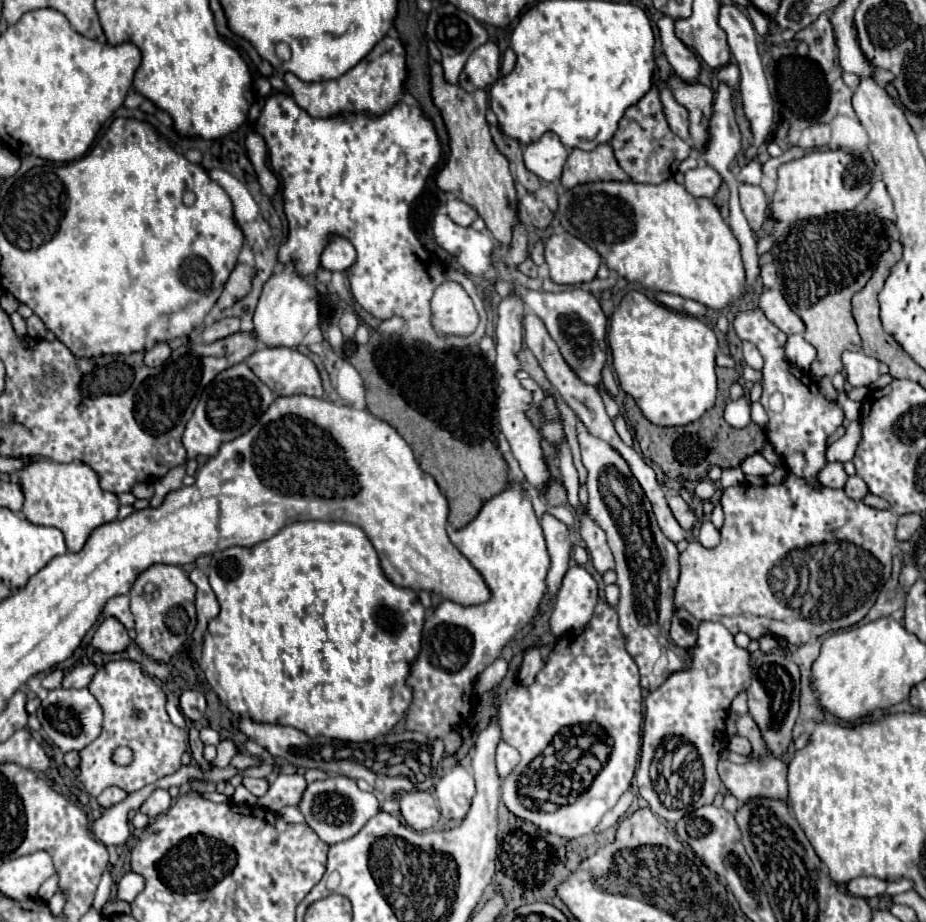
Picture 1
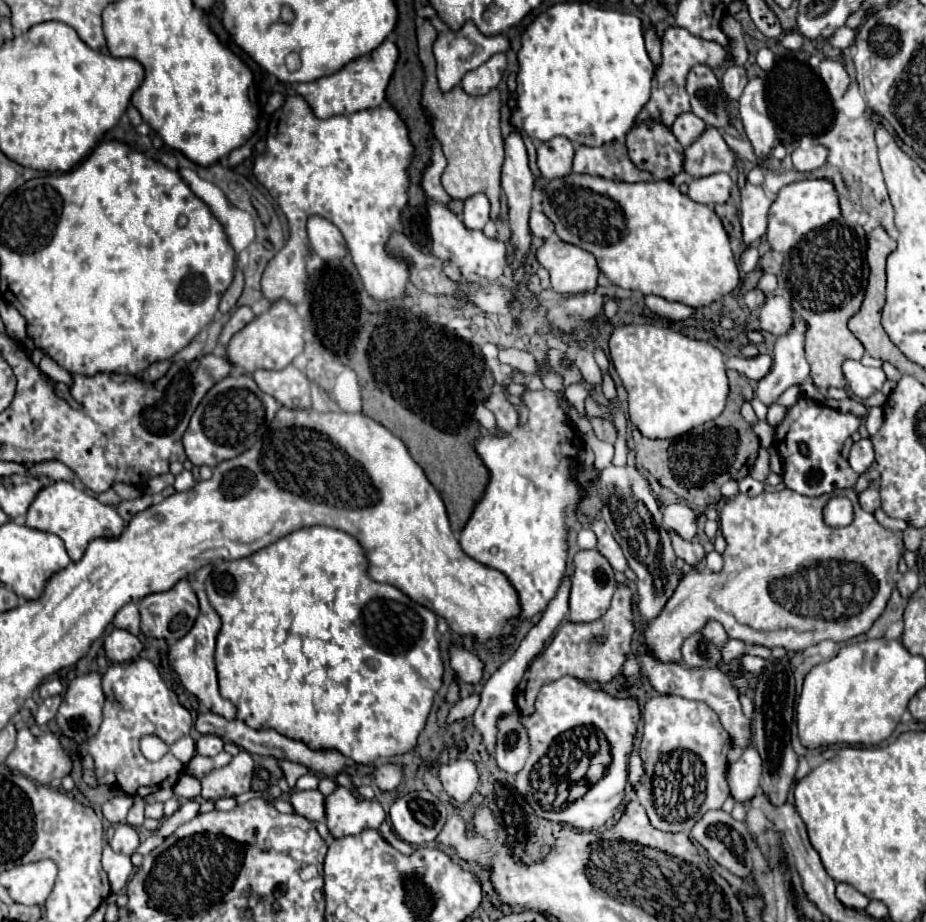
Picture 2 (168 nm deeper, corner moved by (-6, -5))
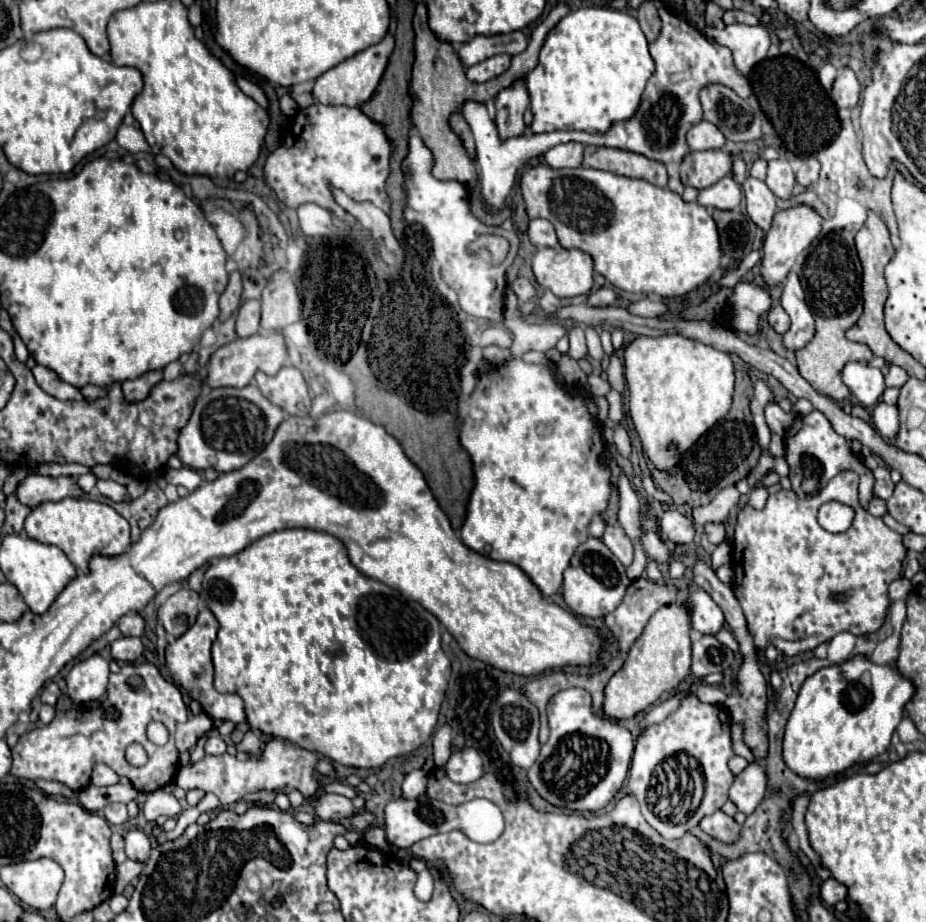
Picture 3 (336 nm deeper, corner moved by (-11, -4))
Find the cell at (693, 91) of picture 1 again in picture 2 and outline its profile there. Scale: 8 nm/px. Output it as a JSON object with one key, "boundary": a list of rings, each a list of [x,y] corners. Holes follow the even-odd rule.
{"boundary":[[[707,129],[693,145],[683,153],[683,171],[693,179],[713,173],[729,173],[735,163],[735,153],[727,147],[717,129]]]}

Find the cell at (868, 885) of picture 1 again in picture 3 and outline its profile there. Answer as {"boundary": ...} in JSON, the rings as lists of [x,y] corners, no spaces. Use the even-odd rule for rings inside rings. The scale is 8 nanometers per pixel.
{"boundary":[[[828,878],[820,888],[820,898],[824,900],[826,906],[834,906],[836,902],[848,898],[848,888],[844,884],[840,884],[838,880]]]}

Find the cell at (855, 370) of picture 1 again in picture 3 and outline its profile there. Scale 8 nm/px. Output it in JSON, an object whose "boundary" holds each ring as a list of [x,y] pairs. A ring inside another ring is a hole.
{"boundary":[[[866,362],[846,364],[842,370],[842,380],[850,388],[854,398],[866,408],[874,406],[886,388],[882,372],[878,368],[868,366]]]}

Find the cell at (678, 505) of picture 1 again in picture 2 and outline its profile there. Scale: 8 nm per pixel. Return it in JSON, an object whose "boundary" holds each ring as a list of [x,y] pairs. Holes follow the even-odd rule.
{"boundary":[[[673,503],[663,509],[663,527],[675,531],[685,541],[691,541],[697,535],[697,517],[689,505]]]}

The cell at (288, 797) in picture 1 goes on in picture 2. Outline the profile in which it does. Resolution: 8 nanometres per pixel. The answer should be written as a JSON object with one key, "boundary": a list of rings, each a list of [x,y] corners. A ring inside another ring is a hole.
{"boundary":[[[293,791],[289,803],[295,807],[297,815],[307,817],[309,821],[325,819],[325,795],[321,791]]]}

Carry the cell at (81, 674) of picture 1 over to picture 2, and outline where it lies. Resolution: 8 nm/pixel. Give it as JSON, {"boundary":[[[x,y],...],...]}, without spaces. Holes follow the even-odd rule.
{"boundary":[[[57,695],[57,697],[49,697],[49,699],[45,699],[45,701],[39,705],[37,713],[35,713],[35,721],[37,721],[39,725],[49,723],[49,721],[57,715],[59,703],[61,703],[61,697],[59,697],[59,695]]]}

